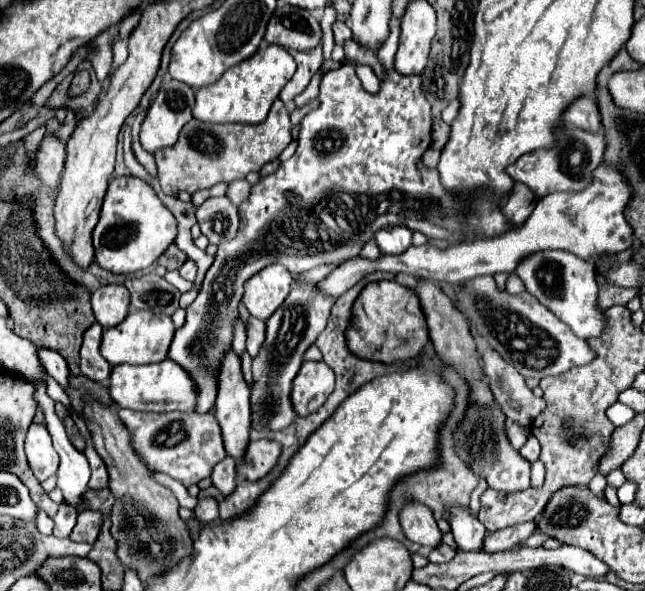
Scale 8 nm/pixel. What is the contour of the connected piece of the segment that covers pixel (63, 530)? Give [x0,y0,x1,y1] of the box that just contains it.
[54,502,78,538]

